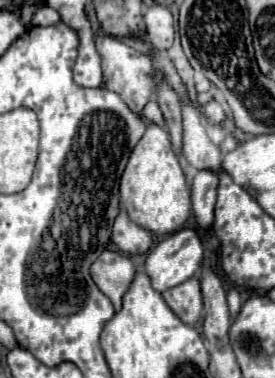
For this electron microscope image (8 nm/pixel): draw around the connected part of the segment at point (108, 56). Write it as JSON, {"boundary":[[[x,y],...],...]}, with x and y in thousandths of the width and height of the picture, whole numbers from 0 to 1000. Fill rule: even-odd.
{"boundary":[[[356,95],[349,101],[349,132],[371,148],[371,185],[378,185],[378,228],[407,243],[422,243],[480,296],[516,302],[524,275],[560,249],[567,217],[553,206],[553,153],[545,143],[509,143],[465,116],[451,116],[436,101],[415,95]]]}

